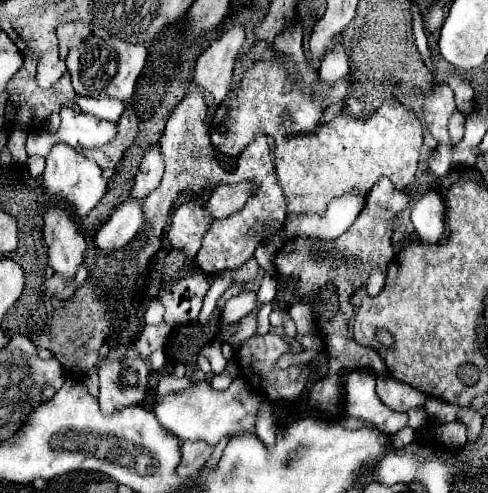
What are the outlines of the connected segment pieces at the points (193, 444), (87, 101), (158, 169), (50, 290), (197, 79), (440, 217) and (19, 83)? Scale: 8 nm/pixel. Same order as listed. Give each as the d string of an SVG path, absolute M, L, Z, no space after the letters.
M183 441L181 443L181 465L177 469L179 477L191 477L197 475L199 469L205 465L205 461L211 457L211 447L205 441Z
M77 95L77 105L81 107L83 113L95 115L97 119L103 119L109 123L119 123L125 111L125 103L121 103L119 99L93 99L93 97Z
M153 143L147 149L147 153L143 155L143 161L135 175L135 185L131 189L131 197L143 201L149 195L149 191L153 191L159 185L159 181L163 177L163 169L165 169L165 161L161 159L161 147L159 147L159 143Z
M53 275L51 279L45 281L43 285L43 293L47 297L57 297L57 299L69 299L77 289L77 283L75 281L69 281L65 283L65 279L61 279L61 275Z
M237 23L217 41L213 41L209 49L205 49L197 59L193 83L197 83L197 87L203 93L213 95L217 103L221 103L227 91L231 89L233 69L243 43L245 43L245 27Z
M433 189L423 193L411 205L411 221L413 221L413 227L419 233L421 241L437 243L443 235L443 225L445 225L443 197Z
M25 55L23 67L17 71L13 77L13 83L7 85L9 93L9 103L7 103L7 123L13 127L23 127L23 129L37 129L37 119L45 121L53 111L59 111L63 105L75 107L75 91L71 87L71 77L65 71L63 77L51 87L51 89L39 89L37 81L37 55Z

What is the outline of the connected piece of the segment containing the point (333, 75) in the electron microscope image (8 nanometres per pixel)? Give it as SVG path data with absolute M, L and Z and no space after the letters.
M336 44L327 51L319 67L319 79L323 83L335 83L349 73L350 48L346 44Z

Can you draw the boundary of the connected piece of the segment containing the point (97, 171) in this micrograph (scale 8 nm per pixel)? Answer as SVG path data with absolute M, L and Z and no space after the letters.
M55 143L51 147L51 151L47 155L47 165L43 171L43 185L51 197L71 203L79 217L87 215L101 201L101 197L107 191L107 179L103 177L101 167L93 159L87 159L77 149L69 147L65 143Z

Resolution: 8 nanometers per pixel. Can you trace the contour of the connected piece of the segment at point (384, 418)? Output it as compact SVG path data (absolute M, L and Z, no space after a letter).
M353 371L345 381L345 411L357 419L371 421L381 433L393 435L407 425L407 413L397 413L381 403L375 393L371 371Z

